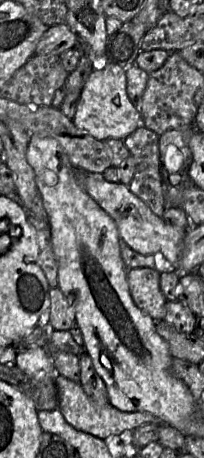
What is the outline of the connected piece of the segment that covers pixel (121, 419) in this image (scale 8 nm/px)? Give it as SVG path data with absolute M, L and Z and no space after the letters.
M61 375L55 376L55 385L58 396L58 409L66 421L77 430L95 437L101 439L110 438L125 431L134 431L144 424L166 425L162 419L147 412L123 412L110 404L100 406L89 399L79 383Z

